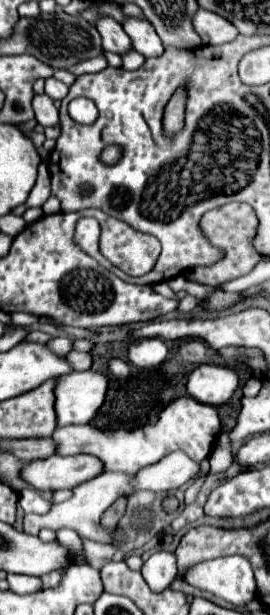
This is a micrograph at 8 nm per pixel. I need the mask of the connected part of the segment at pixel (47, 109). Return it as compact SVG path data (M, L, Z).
M34 94L32 108L34 108L38 124L42 124L42 126L58 124L58 108L50 100L50 96L46 96L46 94Z

